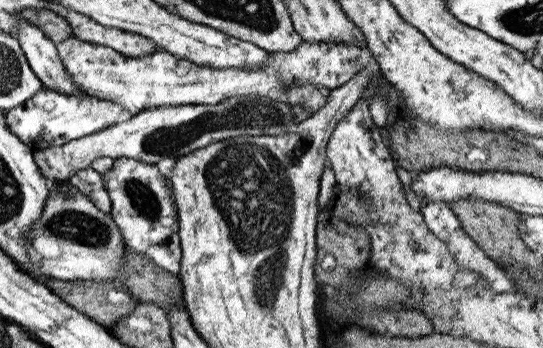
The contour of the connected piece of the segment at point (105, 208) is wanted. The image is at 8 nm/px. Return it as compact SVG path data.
M91 167L72 173L67 179L71 185L81 190L83 195L89 197L90 201L104 213L110 214L110 200L107 189L103 185L102 174Z

